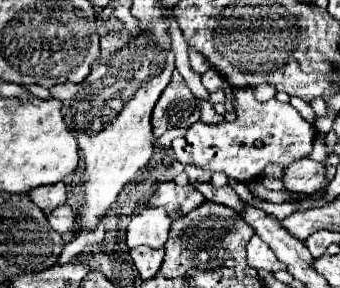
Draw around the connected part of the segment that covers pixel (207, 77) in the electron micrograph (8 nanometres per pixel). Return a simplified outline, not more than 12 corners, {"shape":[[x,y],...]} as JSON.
{"shape":[[214,70],[202,74],[207,90],[222,88],[222,78]]}

